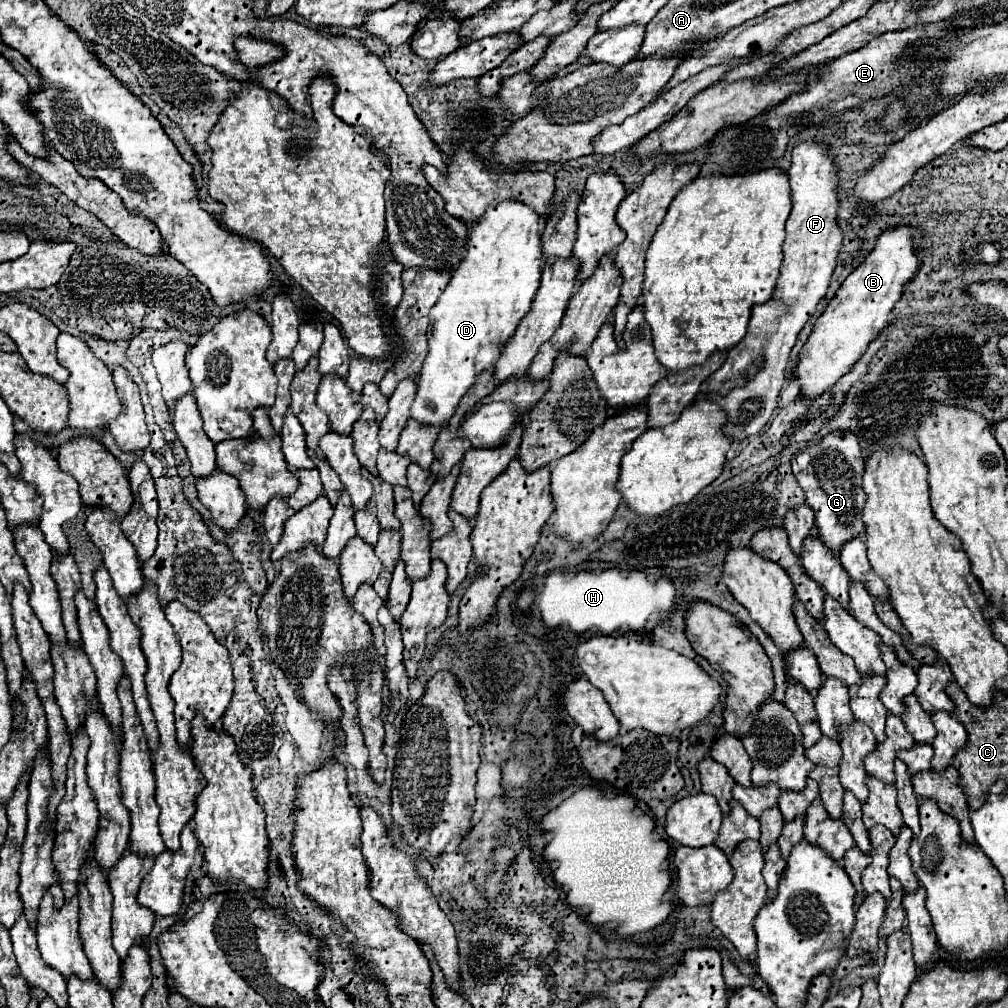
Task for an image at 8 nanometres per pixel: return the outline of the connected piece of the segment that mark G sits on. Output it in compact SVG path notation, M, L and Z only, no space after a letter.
M832 432L824 436L818 444L804 446L792 456L792 472L798 484L804 488L806 504L816 510L816 526L820 530L822 542L832 548L838 556L840 548L854 536L862 536L862 506L866 494L862 490L864 456L856 434L852 432Z

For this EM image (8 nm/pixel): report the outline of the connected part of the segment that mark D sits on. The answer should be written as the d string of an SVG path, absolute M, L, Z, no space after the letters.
M504 200L500 204L490 206L476 226L470 230L466 242L466 256L460 262L458 270L450 278L446 290L442 292L436 306L430 310L430 328L428 328L428 356L424 360L420 378L418 378L418 394L410 408L410 416L424 424L440 424L448 422L454 416L454 410L468 388L474 384L476 376L490 368L506 340L514 334L522 316L530 310L534 294L540 286L540 272L544 264L542 242L540 236L544 232L544 218L536 214L530 206L520 200Z

